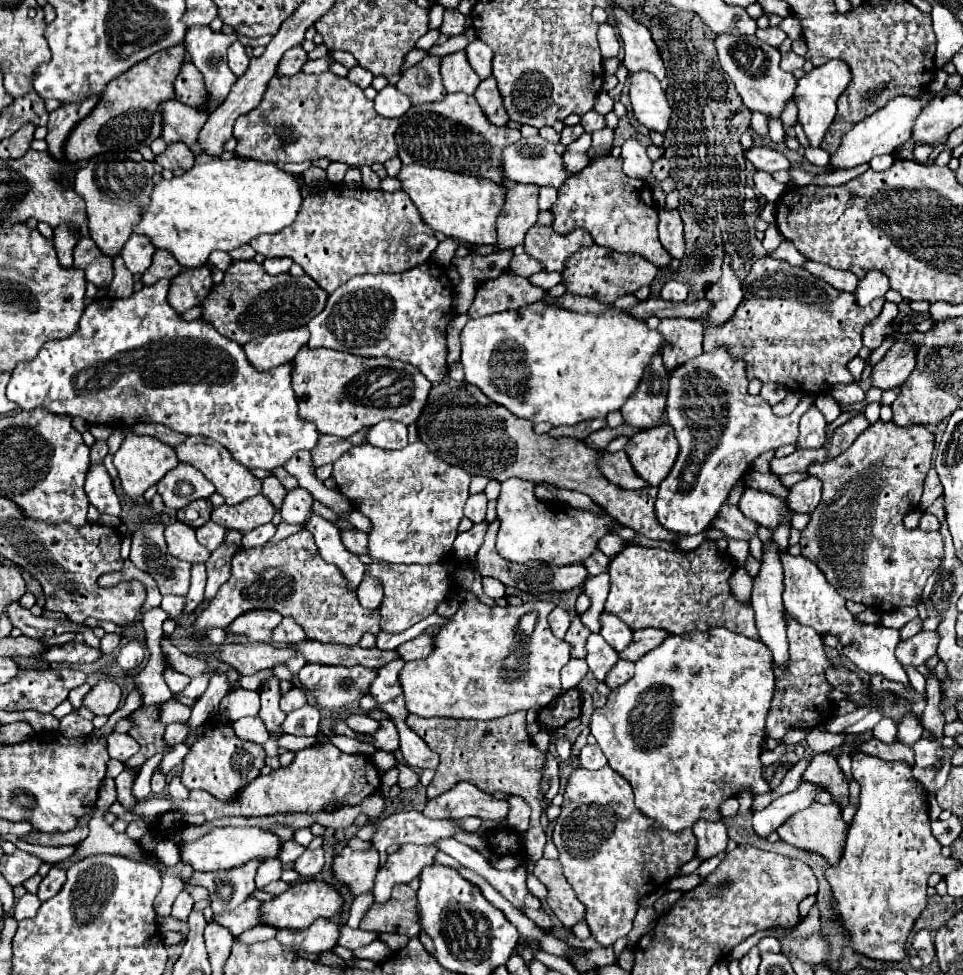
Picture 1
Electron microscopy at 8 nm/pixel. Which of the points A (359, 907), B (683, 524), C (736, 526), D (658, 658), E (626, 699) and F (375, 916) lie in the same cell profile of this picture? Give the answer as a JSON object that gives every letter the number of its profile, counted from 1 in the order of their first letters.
{"A":1,"B":2,"C":3,"D":4,"E":4,"F":5}

